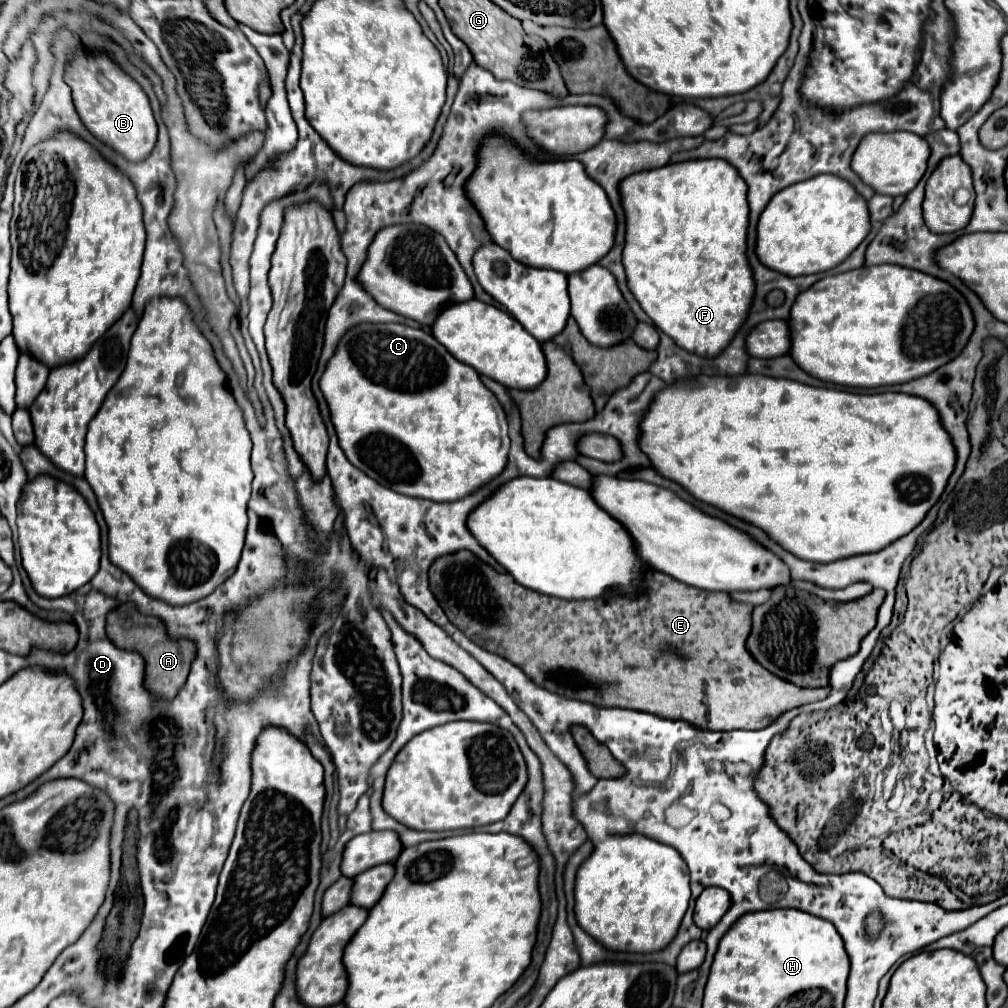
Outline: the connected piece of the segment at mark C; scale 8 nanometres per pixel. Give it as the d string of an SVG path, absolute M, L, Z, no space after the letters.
M358 324L356 328L350 328L340 338L340 344L336 346L334 356L326 364L326 370L320 378L320 390L328 402L330 418L338 434L338 444L340 448L344 448L344 454L348 456L348 460L356 468L364 470L370 478L384 484L386 488L392 488L394 492L416 496L416 498L426 498L426 500L436 500L436 502L460 500L468 496L470 492L474 492L476 488L480 488L482 484L490 482L506 466L510 438L508 438L508 422L506 422L504 408L500 406L496 396L482 384L478 372L472 366L456 360L442 344L438 344L438 340L430 332L422 328L410 328L404 324Z

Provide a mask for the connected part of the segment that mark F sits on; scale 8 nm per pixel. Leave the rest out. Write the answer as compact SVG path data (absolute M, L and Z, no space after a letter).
M688 160L628 176L620 184L620 198L626 216L622 264L630 292L650 320L678 346L700 356L716 356L746 320L754 296L754 278L746 260L748 202L744 180L726 160Z

